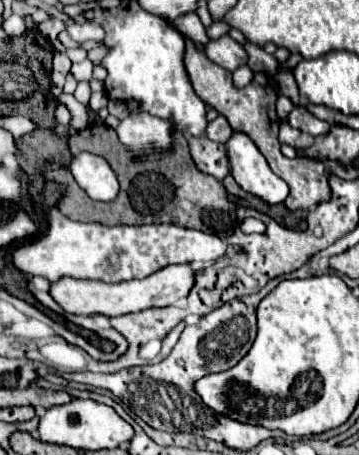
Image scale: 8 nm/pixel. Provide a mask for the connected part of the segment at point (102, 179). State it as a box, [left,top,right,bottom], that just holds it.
[71,152,119,202]

